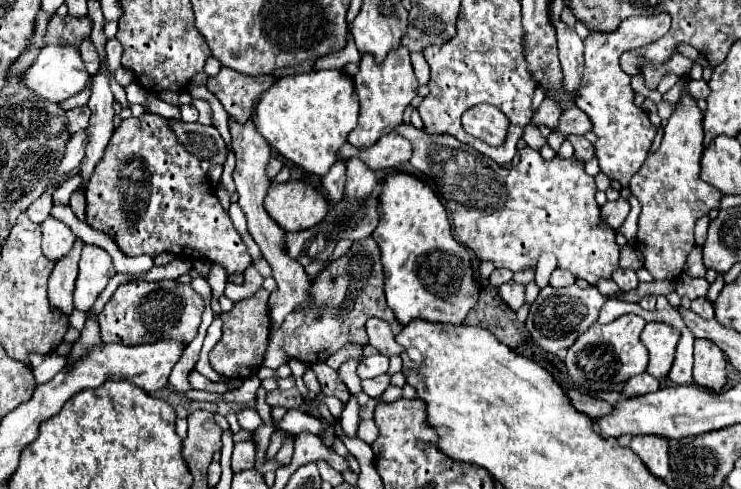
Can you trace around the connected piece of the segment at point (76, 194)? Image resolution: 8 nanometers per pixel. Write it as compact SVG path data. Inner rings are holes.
M79 188L72 193L72 195L70 197L69 205L70 205L71 209L73 210L74 214L76 215L76 217L81 221L86 222L85 192L82 191L82 189Z

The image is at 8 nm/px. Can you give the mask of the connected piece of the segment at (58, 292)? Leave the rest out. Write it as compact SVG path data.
M76 239L74 249L62 261L54 265L54 271L48 279L48 293L50 293L50 305L58 307L64 313L72 313L74 303L72 303L72 291L74 291L74 281L78 273L78 261L80 261L80 251L84 247L82 239Z

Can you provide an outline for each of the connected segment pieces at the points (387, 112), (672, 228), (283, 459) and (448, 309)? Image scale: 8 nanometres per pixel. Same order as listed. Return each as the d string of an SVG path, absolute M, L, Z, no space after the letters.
M404 45L394 49L394 53L388 53L382 65L378 65L374 57L366 53L362 55L358 67L360 71L354 77L354 87L360 99L360 117L358 117L356 129L348 135L348 143L352 143L354 147L370 147L382 135L390 133L398 123L402 123L402 113L406 105L410 105L410 101L416 97L418 79L410 63L410 51Z
M682 75L682 97L676 103L672 117L664 127L664 139L656 153L652 153L642 169L632 177L630 191L642 205L638 219L636 249L644 255L644 267L656 281L676 281L682 275L686 257L694 243L694 223L710 209L720 205L722 193L710 183L700 179L700 157L704 151L702 133L702 111L698 101L692 99L684 89L690 83L688 75Z
M286 433L286 441L284 441L282 449L278 451L276 461L280 461L282 465L288 465L290 459L292 459L292 451L294 451L294 435L292 433Z
M398 171L386 175L378 199L380 223L372 237L382 253L388 307L402 325L412 319L460 325L476 305L480 289L474 281L468 249L454 239L442 201L414 175Z

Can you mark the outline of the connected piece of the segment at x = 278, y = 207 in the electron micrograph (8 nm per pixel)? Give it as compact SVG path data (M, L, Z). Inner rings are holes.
M294 179L286 183L272 183L266 193L264 207L268 215L288 233L310 229L328 213L328 201L320 189Z

